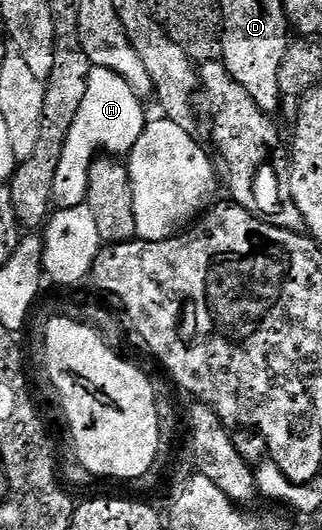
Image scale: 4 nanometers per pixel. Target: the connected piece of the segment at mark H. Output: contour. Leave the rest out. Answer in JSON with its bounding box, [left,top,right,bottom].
[51,66,148,209]

